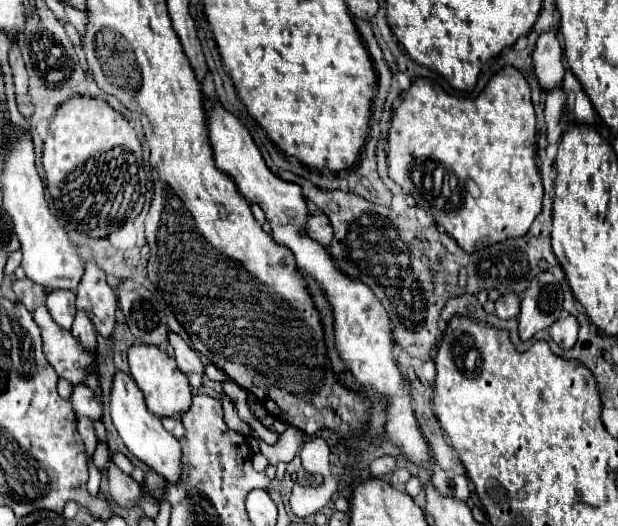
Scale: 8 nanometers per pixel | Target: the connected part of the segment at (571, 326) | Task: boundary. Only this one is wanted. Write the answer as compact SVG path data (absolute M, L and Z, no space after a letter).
M567 314L563 318L559 318L551 328L549 334L551 338L561 346L561 348L573 348L575 340L577 340L577 330L579 330L579 322L575 316Z

